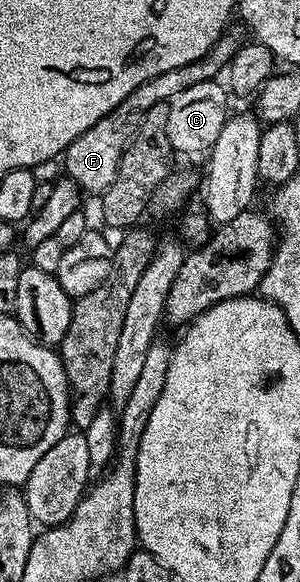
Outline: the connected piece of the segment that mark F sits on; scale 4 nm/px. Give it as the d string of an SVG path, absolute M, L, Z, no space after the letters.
M227 30L219 36L218 41L212 46L212 50L208 50L208 54L204 54L204 58L200 58L196 62L188 62L184 66L176 66L176 70L168 70L164 74L151 80L145 80L143 84L136 86L136 90L132 90L132 94L128 94L128 98L124 98L124 102L120 102L120 106L116 106L116 110L104 114L104 118L100 118L100 122L96 122L96 126L88 126L88 130L84 130L84 134L80 134L80 138L76 138L76 142L69 144L64 153L65 175L74 180L83 193L101 194L106 192L108 186L112 186L112 182L116 182L120 158L130 144L130 139L136 134L140 122L144 122L144 114L148 114L148 110L152 110L152 106L156 106L156 102L169 102L180 94L184 94L184 90L189 90L191 86L200 86L200 82L208 82L221 77L227 64L243 43L243 37L238 37L233 30Z

